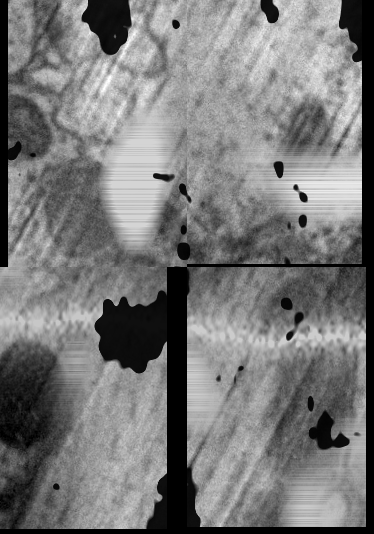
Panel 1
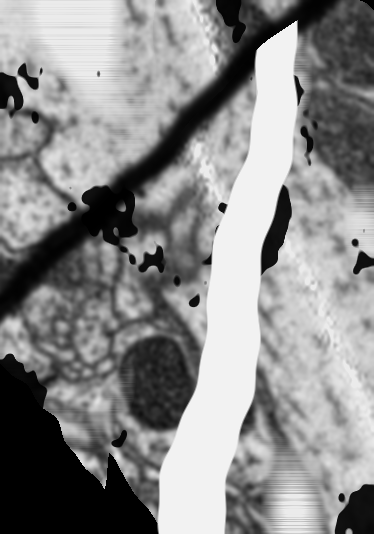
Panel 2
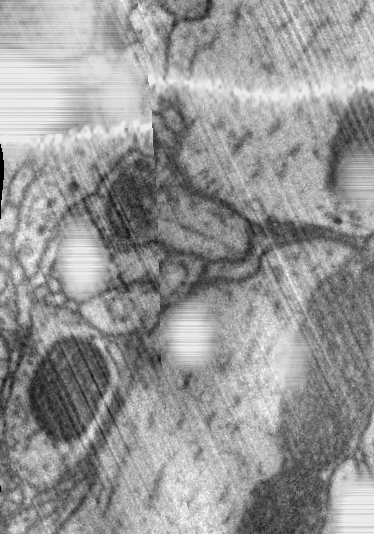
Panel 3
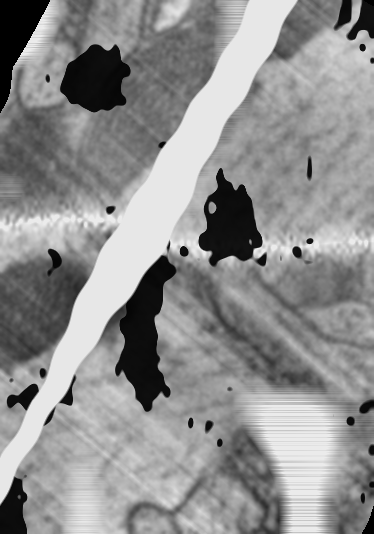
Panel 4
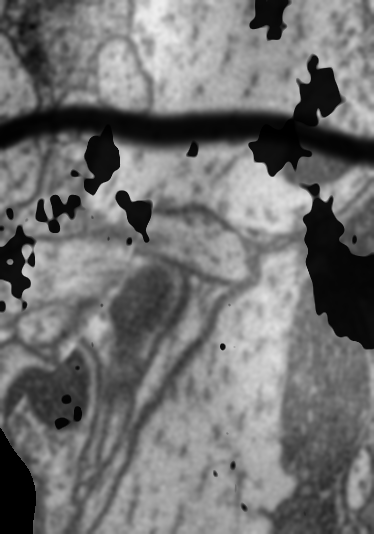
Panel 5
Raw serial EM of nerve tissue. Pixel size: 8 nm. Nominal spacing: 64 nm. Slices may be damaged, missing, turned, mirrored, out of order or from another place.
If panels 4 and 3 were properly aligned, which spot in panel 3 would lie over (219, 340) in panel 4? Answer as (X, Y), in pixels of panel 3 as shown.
(233, 196)

